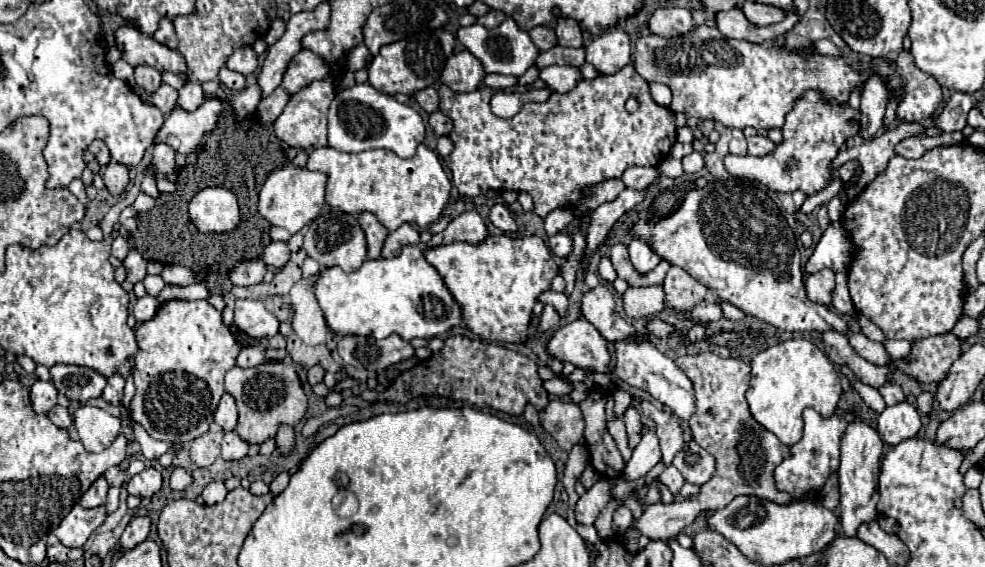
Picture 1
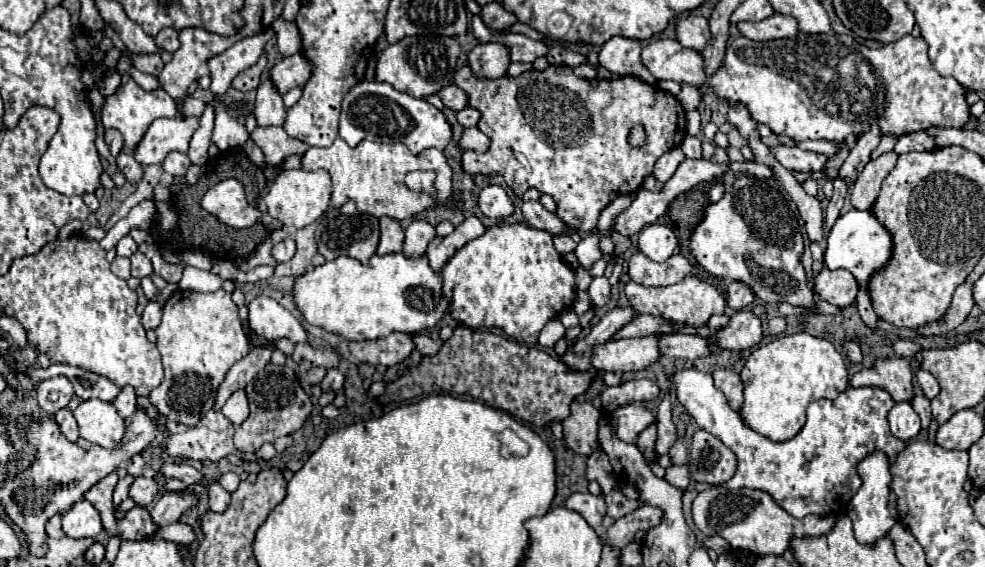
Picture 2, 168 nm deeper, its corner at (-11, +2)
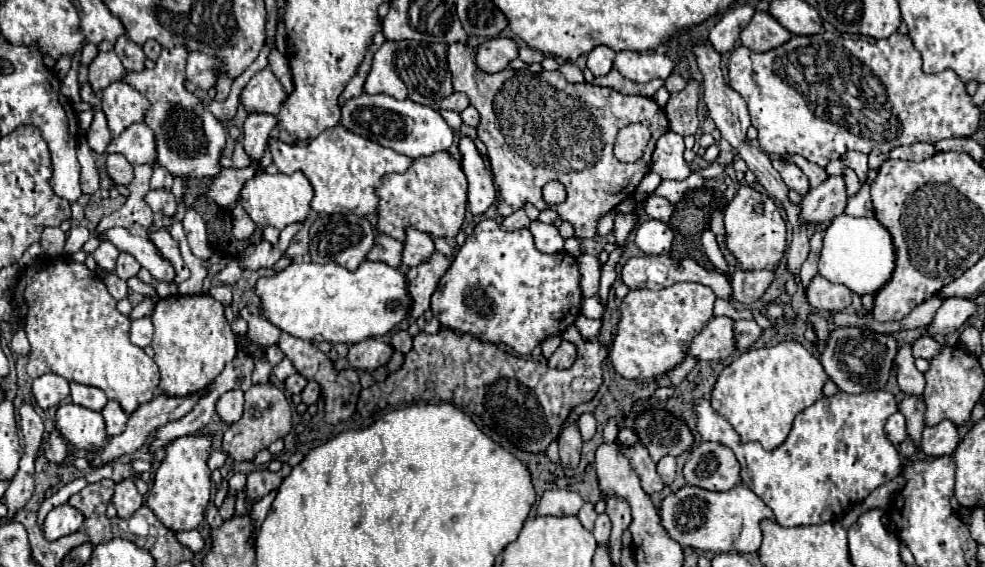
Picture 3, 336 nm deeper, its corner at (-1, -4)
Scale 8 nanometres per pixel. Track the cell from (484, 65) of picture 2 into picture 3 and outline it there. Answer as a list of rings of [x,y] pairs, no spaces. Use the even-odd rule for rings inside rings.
[[[495,37],[477,47],[477,65],[487,73],[503,71],[513,59],[519,57],[519,47],[513,39]]]

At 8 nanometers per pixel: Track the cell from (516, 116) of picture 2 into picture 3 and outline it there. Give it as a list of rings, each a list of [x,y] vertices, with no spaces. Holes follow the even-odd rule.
[[[455,43],[447,49],[447,61],[453,75],[453,89],[467,93],[471,105],[479,111],[481,123],[477,127],[479,139],[485,139],[487,159],[493,171],[493,179],[499,187],[499,215],[511,215],[525,207],[525,203],[535,205],[537,209],[545,209],[547,203],[541,197],[541,189],[547,181],[557,179],[567,189],[567,201],[555,205],[553,209],[559,213],[563,221],[569,221],[575,227],[575,237],[589,239],[597,235],[599,219],[615,209],[621,201],[629,199],[641,179],[649,171],[651,153],[655,149],[655,141],[667,131],[669,121],[659,105],[651,97],[641,95],[623,95],[609,87],[599,87],[591,83],[567,83],[559,71],[541,71],[539,75],[531,75],[531,71],[513,71],[503,69],[499,73],[485,73],[475,63],[475,49],[467,43]],[[629,123],[643,123],[651,129],[651,141],[645,149],[645,155],[635,163],[621,163],[613,155],[613,139],[617,131]]]

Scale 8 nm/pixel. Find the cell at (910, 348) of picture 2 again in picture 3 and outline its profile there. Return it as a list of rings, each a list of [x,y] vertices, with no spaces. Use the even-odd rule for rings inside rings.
[[[921,337],[919,341],[913,343],[913,355],[915,357],[923,357],[923,359],[933,359],[941,353],[943,343],[935,341],[933,337]]]

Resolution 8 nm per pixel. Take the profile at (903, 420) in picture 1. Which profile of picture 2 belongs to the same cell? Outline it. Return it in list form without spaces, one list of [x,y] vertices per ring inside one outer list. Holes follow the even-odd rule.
[[[907,401],[895,403],[895,407],[889,411],[889,425],[891,433],[903,441],[917,437],[917,433],[921,431],[921,419]]]

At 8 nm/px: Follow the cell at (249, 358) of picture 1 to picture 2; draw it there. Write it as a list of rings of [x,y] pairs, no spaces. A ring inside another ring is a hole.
[[[253,347],[241,361],[237,361],[237,363],[229,369],[225,381],[223,381],[221,387],[219,387],[217,403],[215,403],[213,409],[219,411],[219,409],[225,405],[225,401],[229,399],[229,395],[231,395],[233,391],[243,389],[269,361],[271,361],[271,347]]]

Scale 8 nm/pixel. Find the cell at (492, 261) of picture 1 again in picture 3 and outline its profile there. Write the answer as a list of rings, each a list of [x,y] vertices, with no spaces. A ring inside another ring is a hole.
[[[487,219],[475,227],[473,235],[469,235],[457,251],[449,271],[431,297],[431,311],[445,329],[459,335],[473,335],[483,343],[505,343],[519,355],[531,355],[535,345],[543,343],[551,335],[561,335],[579,317],[583,299],[579,279],[581,273],[577,261],[567,251],[553,255],[539,253],[529,229],[503,231],[497,221]]]

